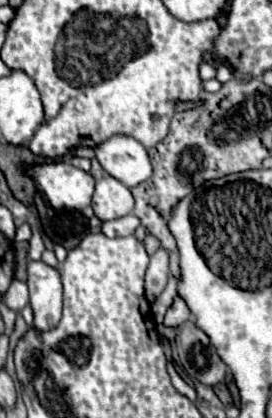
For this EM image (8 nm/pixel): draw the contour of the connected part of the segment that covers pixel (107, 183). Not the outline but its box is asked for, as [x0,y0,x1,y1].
[91,176,133,220]

